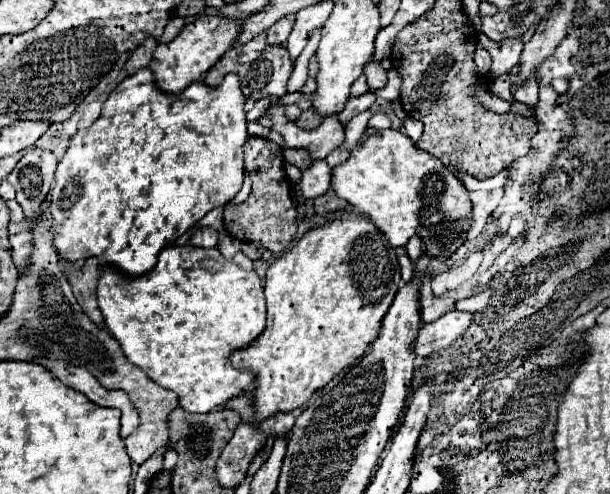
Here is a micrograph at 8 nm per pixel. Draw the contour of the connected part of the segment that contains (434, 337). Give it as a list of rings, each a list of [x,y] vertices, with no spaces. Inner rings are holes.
[[[447,312],[435,322],[423,324],[413,344],[415,354],[429,356],[431,352],[447,348],[469,328],[469,324],[471,324],[471,314],[467,312]]]

